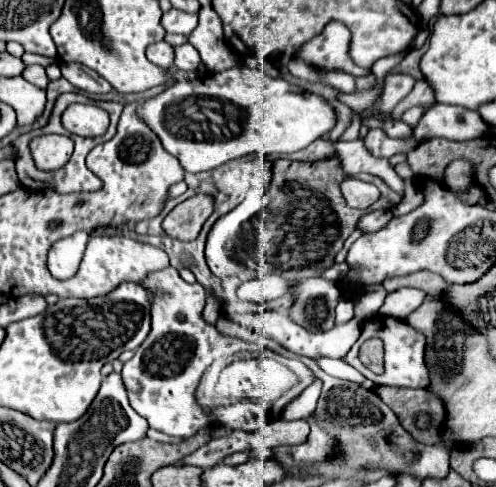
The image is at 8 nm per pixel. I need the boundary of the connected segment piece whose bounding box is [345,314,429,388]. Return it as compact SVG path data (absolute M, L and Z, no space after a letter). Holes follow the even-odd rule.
M381 314L367 318L363 322L359 340L349 350L345 362L351 364L353 368L357 368L365 378L369 378L377 386L397 386L397 388L427 388L429 386L429 370L427 370L427 364L425 364L425 334L415 330L407 322L397 320L397 318L389 318L389 316L381 316ZM371 336L381 338L383 344L385 344L385 372L383 374L373 374L371 370L367 370L357 356L359 344L363 340L371 338Z

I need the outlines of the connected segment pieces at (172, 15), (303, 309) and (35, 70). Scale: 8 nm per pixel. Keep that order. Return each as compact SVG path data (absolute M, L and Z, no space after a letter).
M171 8L169 12L163 14L161 26L163 26L165 32L169 32L169 34L185 34L185 36L189 36L189 34L193 32L193 28L197 26L197 14L179 12L179 10Z
M309 278L299 284L293 294L295 304L289 316L299 322L299 326L309 330L331 330L335 326L335 306L341 296L341 286L337 282Z
M39 64L27 66L25 72L23 72L23 78L25 78L27 82L39 86L39 88L47 88L47 84L49 84L49 78L45 76L45 68L39 66Z

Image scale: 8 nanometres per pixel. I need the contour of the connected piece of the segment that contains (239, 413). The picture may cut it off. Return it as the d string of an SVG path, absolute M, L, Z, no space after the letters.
M163 268L159 272L151 272L151 276L145 276L143 282L139 282L149 294L153 294L151 298L151 332L147 336L147 340L139 346L139 350L135 350L135 356L123 364L123 382L129 394L129 402L131 408L147 420L149 428L155 428L163 434L175 436L175 438L189 438L193 436L199 428L203 428L203 424L209 422L217 422L217 424L231 424L231 430L247 430L253 432L259 428L257 424L257 416L255 416L255 408L245 408L245 402L239 404L231 404L231 406L223 406L213 410L211 414L205 414L197 404L195 404L195 390L197 384L205 372L205 368L215 360L215 358L223 358L223 356L233 356L241 350L249 350L249 342L243 342L239 338L231 338L231 336L223 336L213 324L203 320L203 308L205 308L205 288L195 282L195 284L187 284L179 272L175 268Z

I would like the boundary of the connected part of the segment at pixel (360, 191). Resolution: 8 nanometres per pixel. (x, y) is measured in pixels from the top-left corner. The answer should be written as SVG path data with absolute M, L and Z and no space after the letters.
M347 178L343 184L341 184L341 192L347 200L347 204L351 208L369 208L373 202L379 200L381 192L377 186L373 186L372 183L357 180L357 178Z

